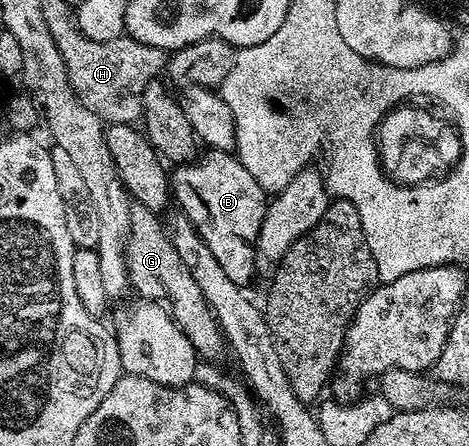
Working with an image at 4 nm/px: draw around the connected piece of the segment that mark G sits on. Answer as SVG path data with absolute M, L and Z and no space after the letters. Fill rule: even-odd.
M132 202L131 216L129 217L131 232L127 235L127 277L130 286L139 294L136 296L140 300L161 303L167 308L168 313L175 319L176 325L185 333L185 337L189 337L195 354L200 360L218 360L218 355L225 351L223 331L215 322L215 315L209 309L197 281L193 281L193 273L189 273L189 269L185 269L181 257L177 257L177 251L169 236L168 228L163 228L163 223L159 219L162 218L156 212L145 209L139 203Z

